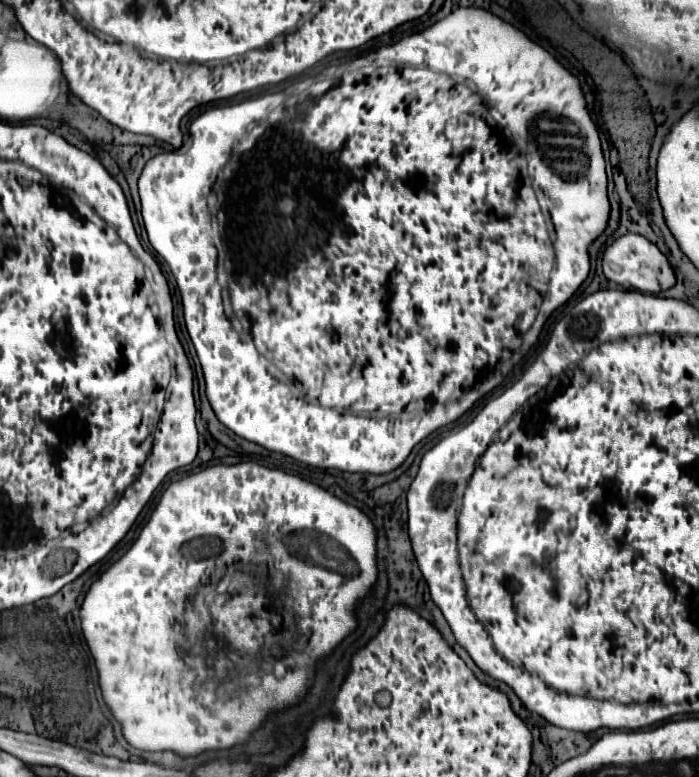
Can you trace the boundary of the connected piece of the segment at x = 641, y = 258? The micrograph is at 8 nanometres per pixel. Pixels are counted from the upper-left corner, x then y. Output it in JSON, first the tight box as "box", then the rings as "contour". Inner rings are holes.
{"box":[601,234,675,294],"contour":[[[625,234],[625,236],[613,240],[613,244],[605,246],[605,250],[601,254],[601,266],[603,266],[603,274],[607,280],[621,284],[625,288],[645,292],[645,294],[659,294],[675,284],[675,274],[667,262],[667,258],[659,252],[659,248],[655,244],[651,244],[647,238],[643,238],[639,234]]]}

